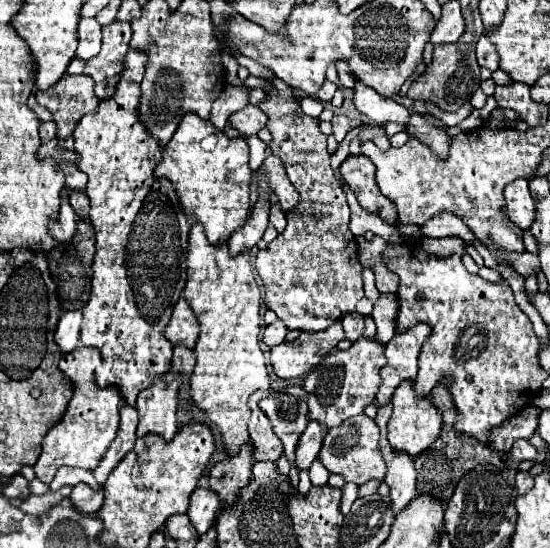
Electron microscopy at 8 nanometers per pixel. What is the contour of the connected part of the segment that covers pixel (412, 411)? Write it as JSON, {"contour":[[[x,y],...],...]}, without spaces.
{"contour":[[[405,380],[393,392],[391,404],[393,404],[393,414],[389,420],[391,446],[399,452],[407,452],[409,456],[415,456],[425,448],[429,448],[441,432],[441,412],[437,412],[435,404],[431,402],[431,396],[417,396],[413,388],[413,380]]]}

